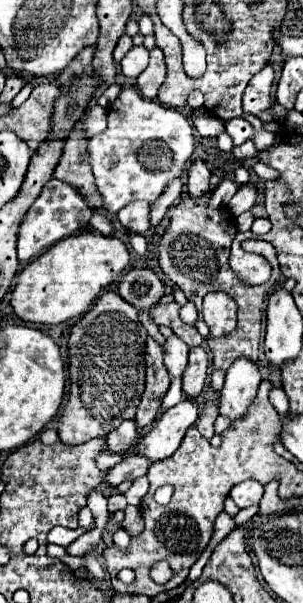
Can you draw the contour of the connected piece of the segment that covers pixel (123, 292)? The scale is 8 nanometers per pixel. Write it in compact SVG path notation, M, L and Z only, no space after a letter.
M130 269L118 283L118 295L136 309L152 307L164 295L164 283L152 269Z

